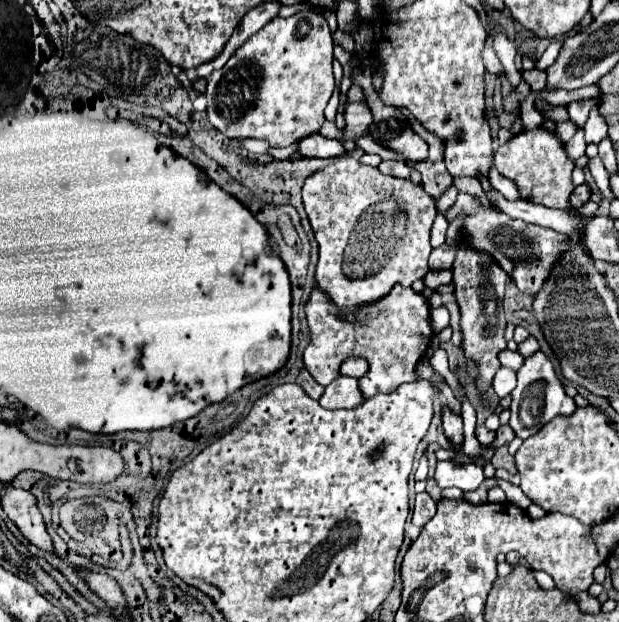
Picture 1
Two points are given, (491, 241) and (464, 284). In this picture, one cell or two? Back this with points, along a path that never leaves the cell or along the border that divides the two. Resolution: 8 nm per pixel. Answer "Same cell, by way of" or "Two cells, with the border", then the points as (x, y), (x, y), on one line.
Two cells, with the border (464, 241), (470, 243), (474, 249), (489, 253), (497, 261), (497, 264), (500, 264), (501, 268), (507, 272), (510, 279)

